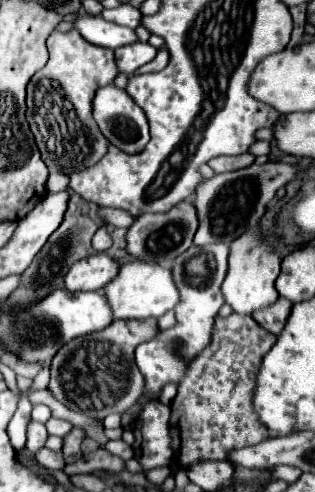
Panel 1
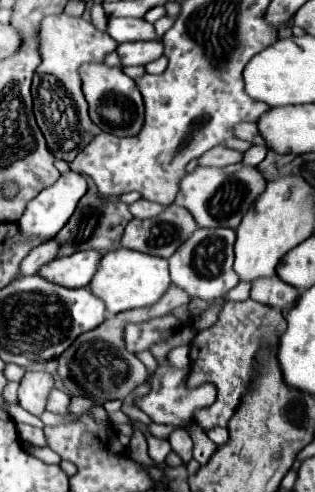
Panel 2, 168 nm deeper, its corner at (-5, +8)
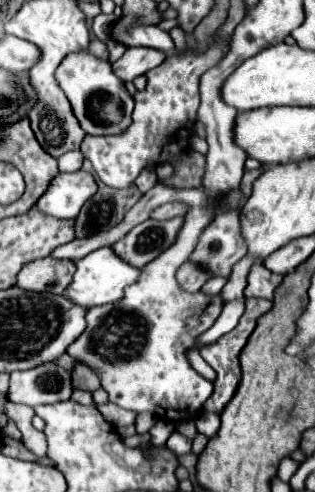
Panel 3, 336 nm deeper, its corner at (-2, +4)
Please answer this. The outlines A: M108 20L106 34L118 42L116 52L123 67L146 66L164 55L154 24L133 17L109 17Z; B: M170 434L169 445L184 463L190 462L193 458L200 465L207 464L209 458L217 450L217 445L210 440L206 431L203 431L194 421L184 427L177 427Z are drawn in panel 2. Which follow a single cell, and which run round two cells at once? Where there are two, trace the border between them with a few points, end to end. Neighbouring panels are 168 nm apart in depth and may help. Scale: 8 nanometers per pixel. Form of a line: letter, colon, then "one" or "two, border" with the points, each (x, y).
A: two, border (158, 40), (125, 41), (118, 44)
B: two, border (184, 427), (193, 442), (192, 457)

